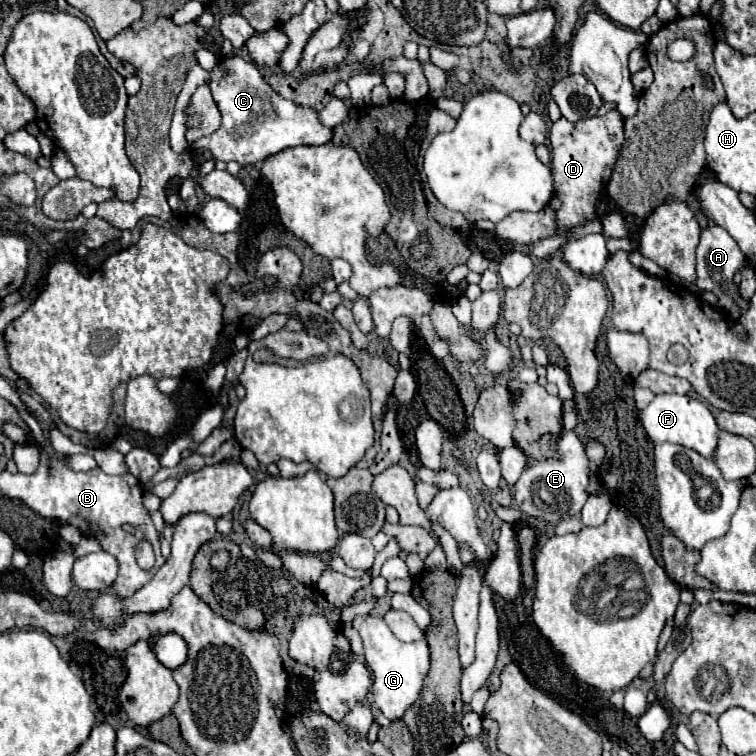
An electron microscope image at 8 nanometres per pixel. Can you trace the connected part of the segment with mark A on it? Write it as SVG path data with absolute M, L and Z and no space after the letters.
M706 224L700 234L700 244L696 250L696 286L698 290L710 290L718 296L718 308L728 314L728 318L736 320L746 308L748 300L738 294L738 286L732 282L736 270L746 266L746 256L742 254L738 242L718 224Z

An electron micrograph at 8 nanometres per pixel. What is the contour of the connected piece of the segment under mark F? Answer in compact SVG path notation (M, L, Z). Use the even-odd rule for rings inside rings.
M658 394L642 412L640 412L640 422L648 434L648 438L652 442L674 442L674 444L682 444L686 448L696 450L698 454L712 458L712 450L716 448L716 432L718 432L718 424L714 420L714 414L710 412L710 408L698 400L692 398L688 394Z

